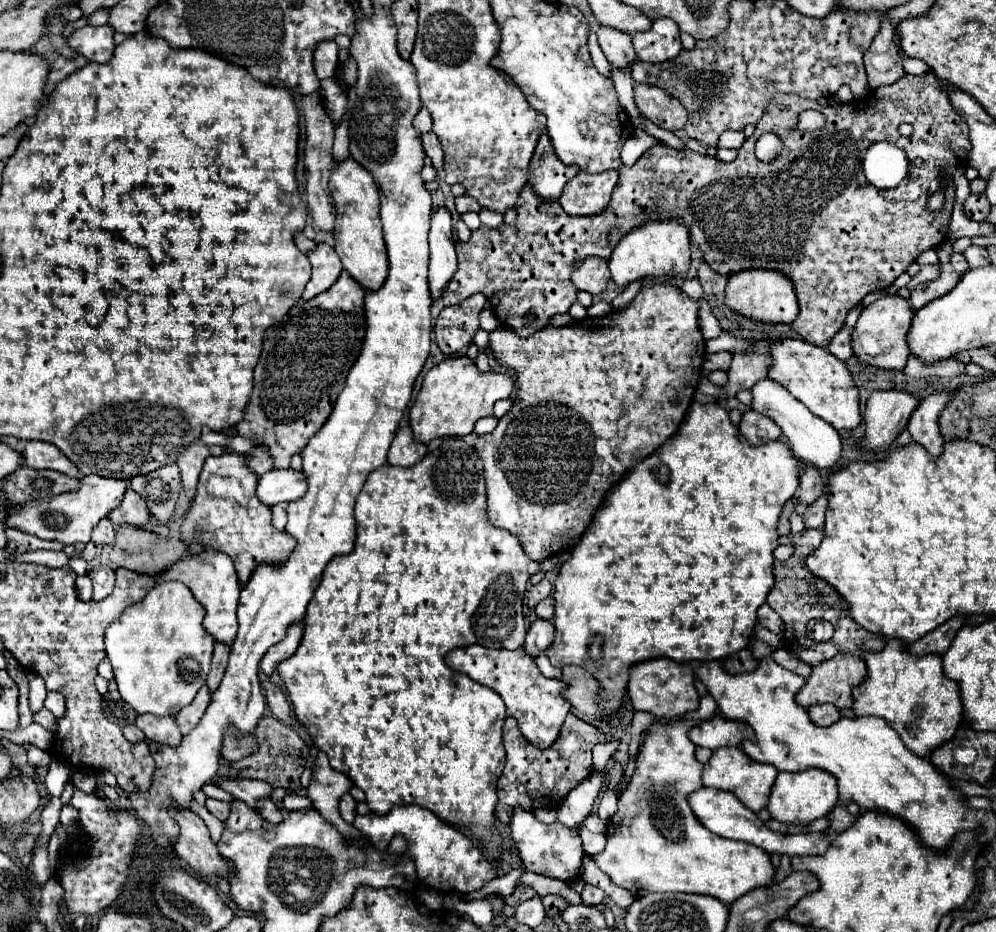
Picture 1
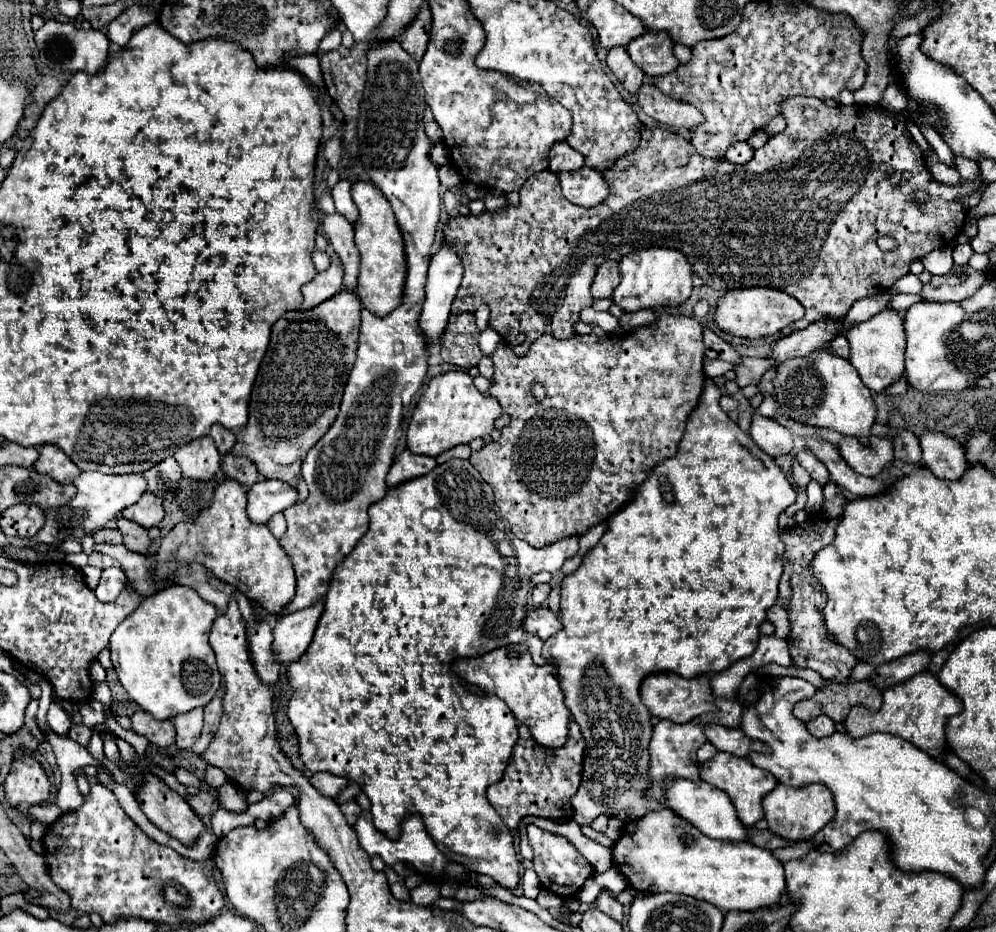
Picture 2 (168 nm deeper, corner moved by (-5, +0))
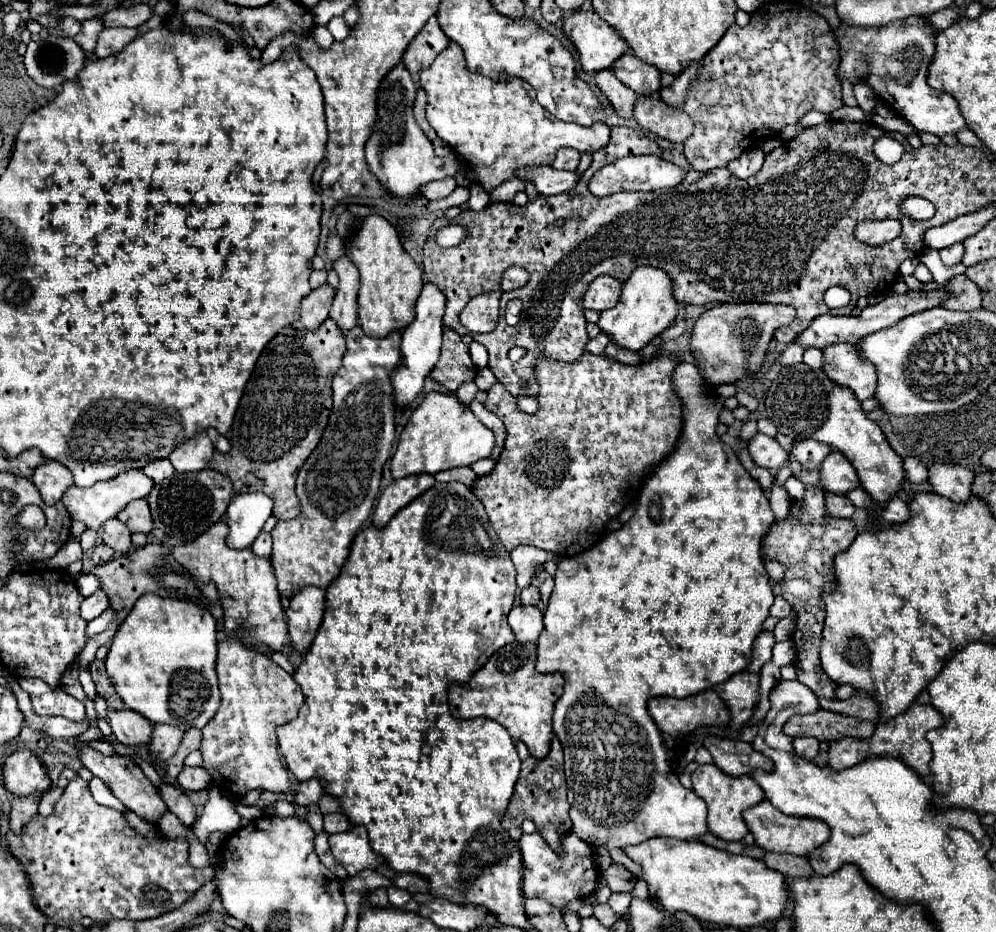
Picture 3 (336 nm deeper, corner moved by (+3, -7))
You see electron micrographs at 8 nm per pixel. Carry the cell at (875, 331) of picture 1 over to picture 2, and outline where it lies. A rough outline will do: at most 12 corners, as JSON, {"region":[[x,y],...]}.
{"region":[[886,308],[846,334],[850,364],[882,392],[904,374],[904,316]]}

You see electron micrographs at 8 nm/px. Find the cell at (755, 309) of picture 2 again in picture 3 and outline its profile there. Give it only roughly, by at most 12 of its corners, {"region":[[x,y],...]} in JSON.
{"region":[[720,303],[692,327],[708,389],[758,377],[796,309]]}

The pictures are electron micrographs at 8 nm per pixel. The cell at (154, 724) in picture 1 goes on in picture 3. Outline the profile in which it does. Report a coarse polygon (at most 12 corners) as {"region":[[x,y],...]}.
{"region":[[108,709],[112,737],[148,745],[152,723],[130,709]]}

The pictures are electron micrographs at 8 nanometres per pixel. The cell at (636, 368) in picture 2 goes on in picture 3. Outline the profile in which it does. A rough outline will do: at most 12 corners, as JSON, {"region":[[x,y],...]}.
{"region":[[678,355],[540,359],[472,491],[502,545],[572,557],[676,445]]}

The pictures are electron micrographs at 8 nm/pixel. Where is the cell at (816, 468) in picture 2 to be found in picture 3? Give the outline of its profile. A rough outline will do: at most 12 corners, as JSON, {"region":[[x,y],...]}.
{"region":[[814,439],[794,445],[804,469],[818,469],[832,447]]}

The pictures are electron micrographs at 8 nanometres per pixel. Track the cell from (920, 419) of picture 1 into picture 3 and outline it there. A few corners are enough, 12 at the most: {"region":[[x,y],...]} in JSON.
{"region":[[932,465],[930,485],[942,497],[972,497],[974,473],[962,465]]}

